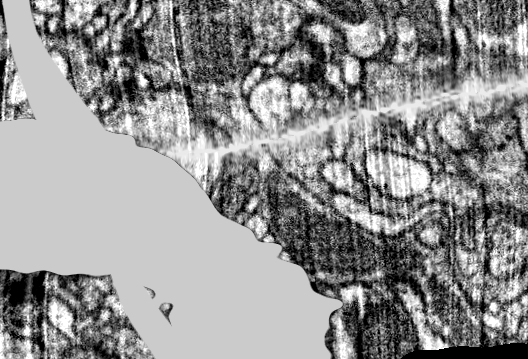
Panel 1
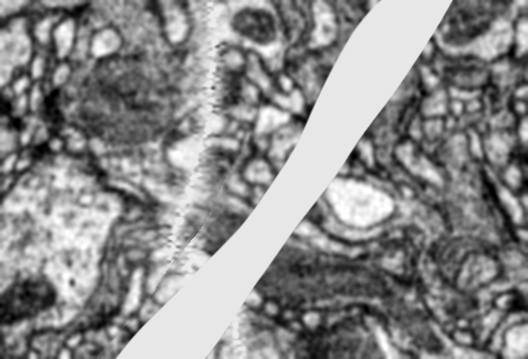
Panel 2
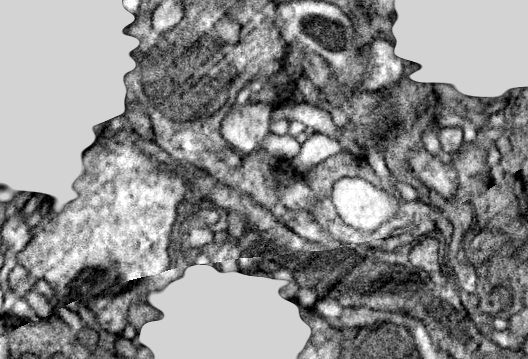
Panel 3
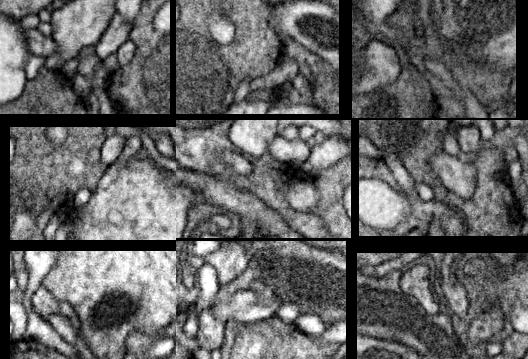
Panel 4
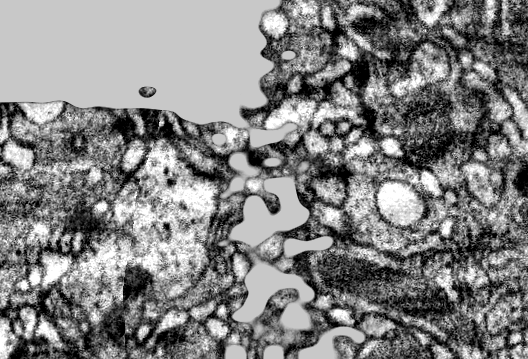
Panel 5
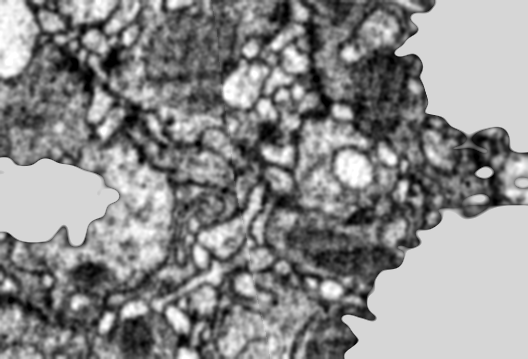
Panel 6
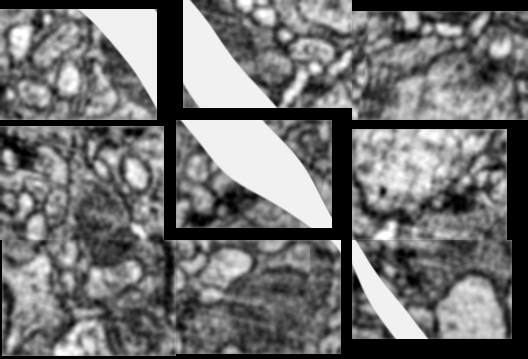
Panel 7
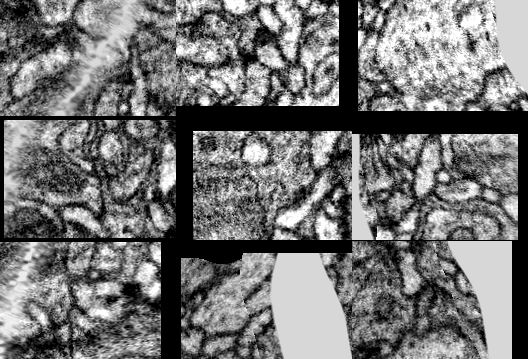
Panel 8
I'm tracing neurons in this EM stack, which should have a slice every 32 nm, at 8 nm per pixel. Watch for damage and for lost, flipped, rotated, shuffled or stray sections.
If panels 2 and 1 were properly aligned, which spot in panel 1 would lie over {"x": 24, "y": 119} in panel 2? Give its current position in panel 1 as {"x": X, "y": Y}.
{"x": 105, "y": 56}

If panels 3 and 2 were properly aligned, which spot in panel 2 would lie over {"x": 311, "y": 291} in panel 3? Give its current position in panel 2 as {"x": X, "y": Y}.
{"x": 275, "y": 298}

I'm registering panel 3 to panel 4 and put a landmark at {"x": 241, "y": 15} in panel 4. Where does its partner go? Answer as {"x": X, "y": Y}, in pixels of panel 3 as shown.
{"x": 247, "y": 15}

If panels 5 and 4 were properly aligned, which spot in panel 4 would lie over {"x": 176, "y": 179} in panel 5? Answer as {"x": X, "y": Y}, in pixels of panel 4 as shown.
{"x": 155, "y": 202}

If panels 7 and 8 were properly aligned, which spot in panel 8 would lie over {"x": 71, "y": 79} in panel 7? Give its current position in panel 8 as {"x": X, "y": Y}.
{"x": 109, "y": 149}

